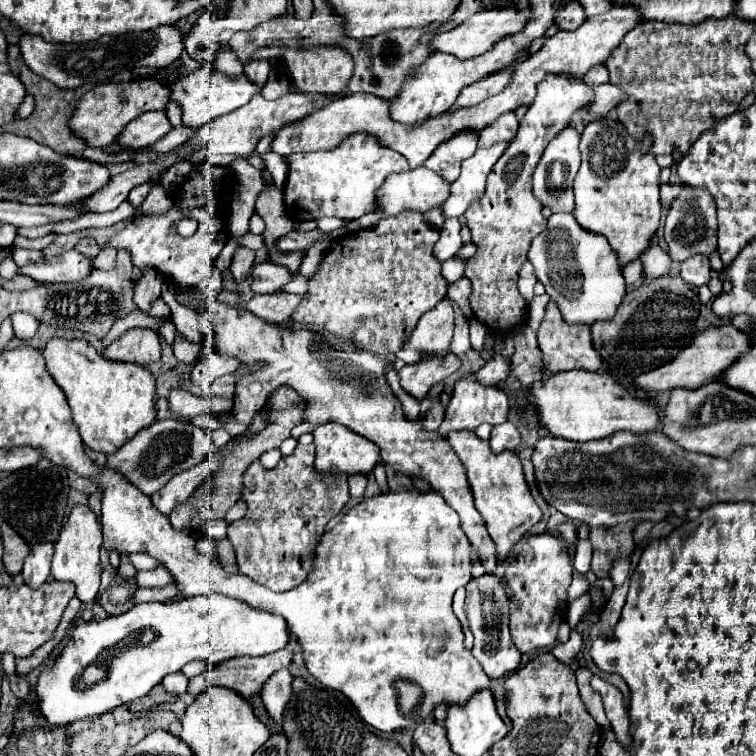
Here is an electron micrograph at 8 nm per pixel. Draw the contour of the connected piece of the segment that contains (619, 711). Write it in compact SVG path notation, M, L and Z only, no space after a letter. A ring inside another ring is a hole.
M598 675L592 677L592 687L596 693L600 693L602 697L602 703L604 703L604 711L606 711L606 717L610 721L610 727L618 739L618 743L622 743L626 749L632 747L632 737L630 737L630 719L628 719L628 713L624 709L624 701L622 701L622 693L606 683L604 679L600 679Z

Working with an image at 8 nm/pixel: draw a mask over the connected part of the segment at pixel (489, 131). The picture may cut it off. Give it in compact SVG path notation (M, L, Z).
M504 113L498 117L496 123L480 131L478 147L492 147L494 143L510 143L516 137L518 131L518 119L514 113Z

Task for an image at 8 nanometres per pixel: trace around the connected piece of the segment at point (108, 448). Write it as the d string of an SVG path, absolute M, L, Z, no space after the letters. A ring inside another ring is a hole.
M52 339L48 341L48 345L44 347L44 359L46 359L46 367L50 371L50 375L54 377L54 381L60 385L60 389L66 393L68 405L72 409L72 417L74 423L80 429L80 435L84 439L84 443L94 449L100 451L104 455L112 455L114 451L118 451L128 439L132 439L138 431L150 427L150 423L156 421L156 379L152 377L152 373L148 369L144 369L142 365L130 365L130 363L114 363L114 361L106 361L92 345L88 345L86 341L68 341L68 339Z

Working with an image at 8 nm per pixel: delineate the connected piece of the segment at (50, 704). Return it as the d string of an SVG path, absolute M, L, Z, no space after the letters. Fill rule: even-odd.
M206 593L174 603L138 603L122 615L106 617L104 621L84 621L74 627L68 643L62 647L54 663L46 667L36 681L36 705L50 725L60 727L78 719L88 719L114 711L120 705L128 705L134 699L144 697L166 675L180 671L186 663L194 659L202 659L212 665L242 655L268 655L286 647L286 643L288 627L282 617L258 611L244 601L222 593ZM144 629L150 629L156 635L154 641L148 645L140 643Z

